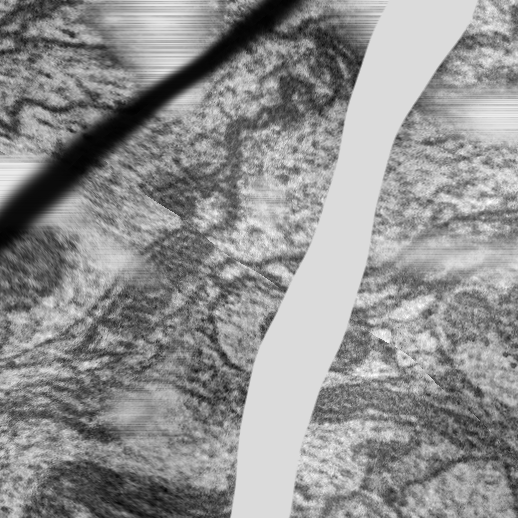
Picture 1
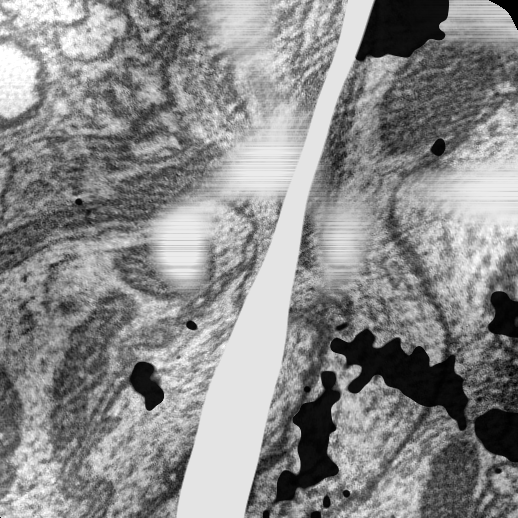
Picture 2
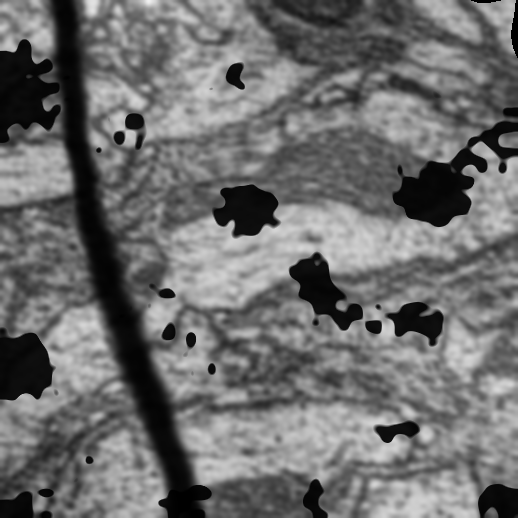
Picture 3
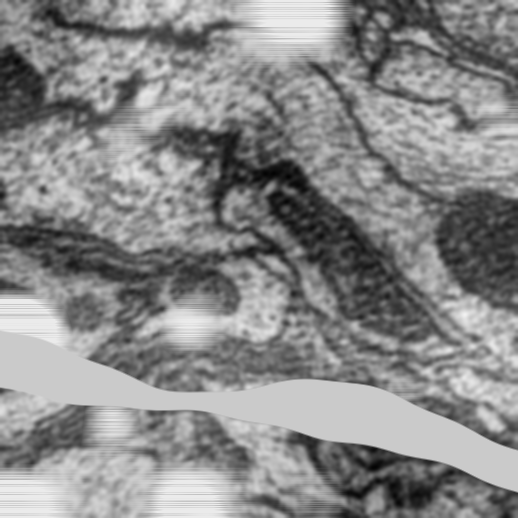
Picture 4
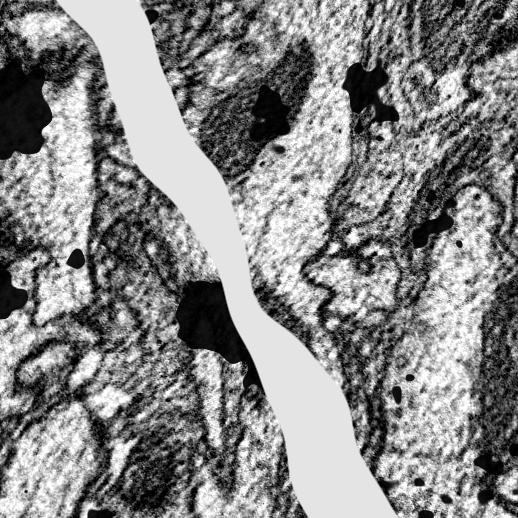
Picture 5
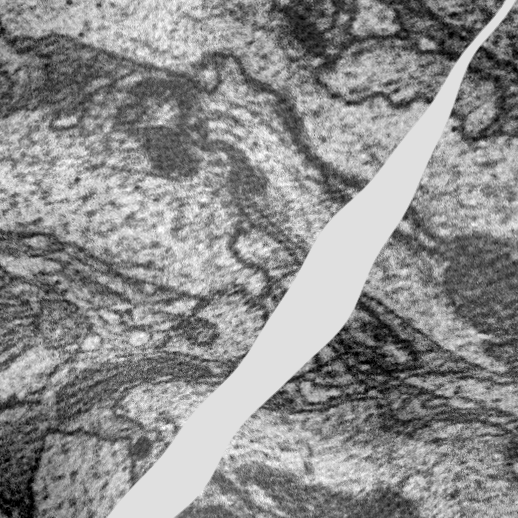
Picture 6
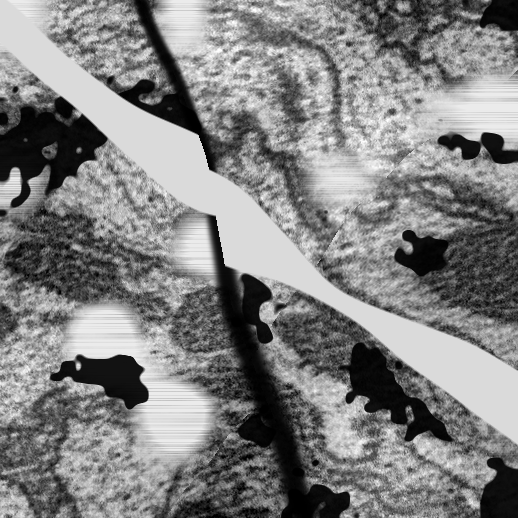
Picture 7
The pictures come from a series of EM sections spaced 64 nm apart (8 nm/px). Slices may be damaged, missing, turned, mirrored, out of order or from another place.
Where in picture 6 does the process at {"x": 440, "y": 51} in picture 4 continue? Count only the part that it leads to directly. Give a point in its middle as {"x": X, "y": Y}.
{"x": 374, "y": 19}

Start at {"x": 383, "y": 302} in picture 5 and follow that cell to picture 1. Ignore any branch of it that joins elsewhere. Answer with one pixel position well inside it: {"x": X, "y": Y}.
{"x": 361, "y": 356}

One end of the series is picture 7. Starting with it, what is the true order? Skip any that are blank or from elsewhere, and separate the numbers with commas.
7, 2, 4, 1, 6, 5, 3

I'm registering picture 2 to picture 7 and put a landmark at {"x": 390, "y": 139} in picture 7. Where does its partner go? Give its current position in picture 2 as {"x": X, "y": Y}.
{"x": 432, "y": 231}

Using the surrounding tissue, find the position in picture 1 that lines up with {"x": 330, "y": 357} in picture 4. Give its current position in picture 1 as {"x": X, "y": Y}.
{"x": 171, "y": 361}

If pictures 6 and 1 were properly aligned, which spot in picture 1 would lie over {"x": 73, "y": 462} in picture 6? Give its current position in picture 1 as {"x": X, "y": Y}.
{"x": 470, "y": 495}

